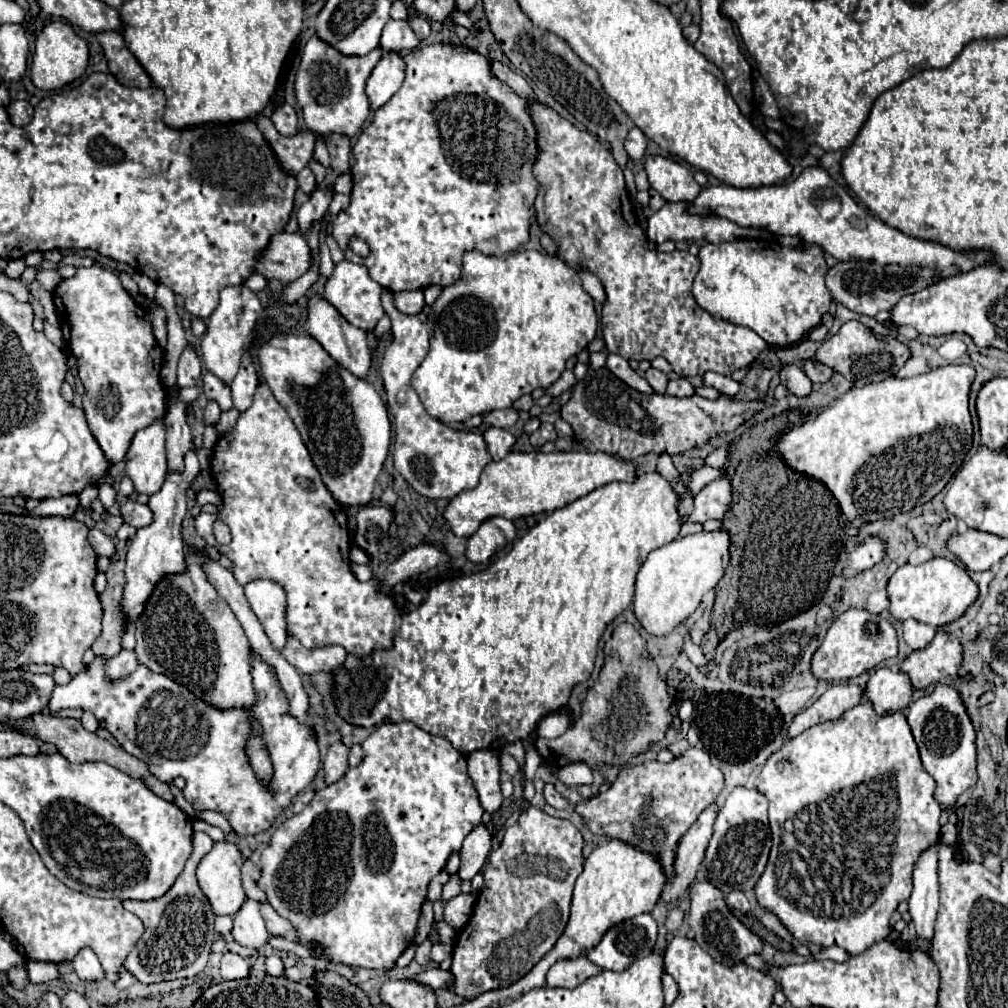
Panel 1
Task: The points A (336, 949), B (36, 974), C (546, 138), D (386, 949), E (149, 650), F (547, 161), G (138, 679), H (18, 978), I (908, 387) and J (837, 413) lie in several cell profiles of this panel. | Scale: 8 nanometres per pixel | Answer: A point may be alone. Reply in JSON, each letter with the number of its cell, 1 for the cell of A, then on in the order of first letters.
{"A":1,"B":2,"C":3,"D":1,"E":4,"F":3,"G":5,"H":6,"I":7,"J":7}

